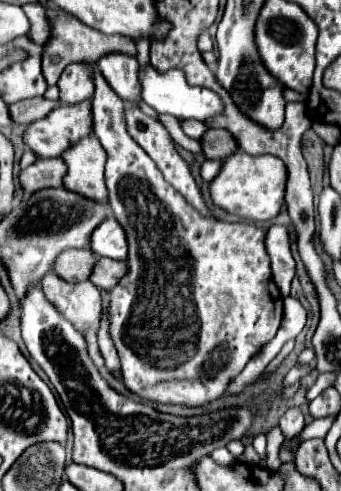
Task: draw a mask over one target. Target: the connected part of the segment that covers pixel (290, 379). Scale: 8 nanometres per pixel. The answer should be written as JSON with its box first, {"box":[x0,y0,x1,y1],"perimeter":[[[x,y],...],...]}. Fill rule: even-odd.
{"box":[281,366,311,392],"perimeter":[[[293,366],[289,372],[287,372],[287,376],[283,378],[283,384],[281,384],[281,392],[285,390],[285,388],[289,388],[291,384],[297,384],[299,380],[301,380],[301,376],[305,376],[305,374],[309,374],[311,372],[311,366]]]}

